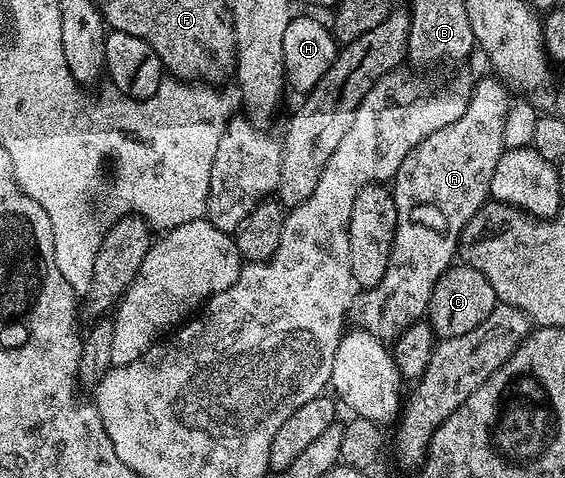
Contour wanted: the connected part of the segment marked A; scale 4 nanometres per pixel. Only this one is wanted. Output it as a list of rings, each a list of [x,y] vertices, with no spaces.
[[[489,79],[480,81],[474,93],[469,93],[464,114],[460,114],[452,126],[430,132],[428,138],[411,148],[408,158],[400,162],[400,170],[394,175],[392,191],[396,216],[402,216],[402,228],[396,228],[394,233],[398,240],[410,240],[410,244],[398,244],[398,252],[414,252],[414,256],[406,256],[410,264],[394,264],[390,253],[387,272],[410,268],[410,272],[414,272],[414,282],[408,282],[410,288],[426,299],[406,304],[406,314],[390,314],[394,327],[419,321],[427,313],[431,292],[448,266],[446,254],[457,250],[462,227],[466,223],[467,227],[477,217],[490,196],[492,170],[496,170],[496,162],[504,151],[506,116],[512,100],[506,97],[508,89],[501,80]]]

